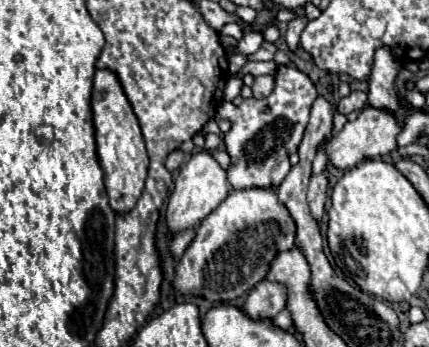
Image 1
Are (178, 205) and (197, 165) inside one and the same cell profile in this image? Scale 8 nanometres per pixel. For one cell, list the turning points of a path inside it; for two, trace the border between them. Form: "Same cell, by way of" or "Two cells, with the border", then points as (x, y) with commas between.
Same cell, by way of (189, 185)

